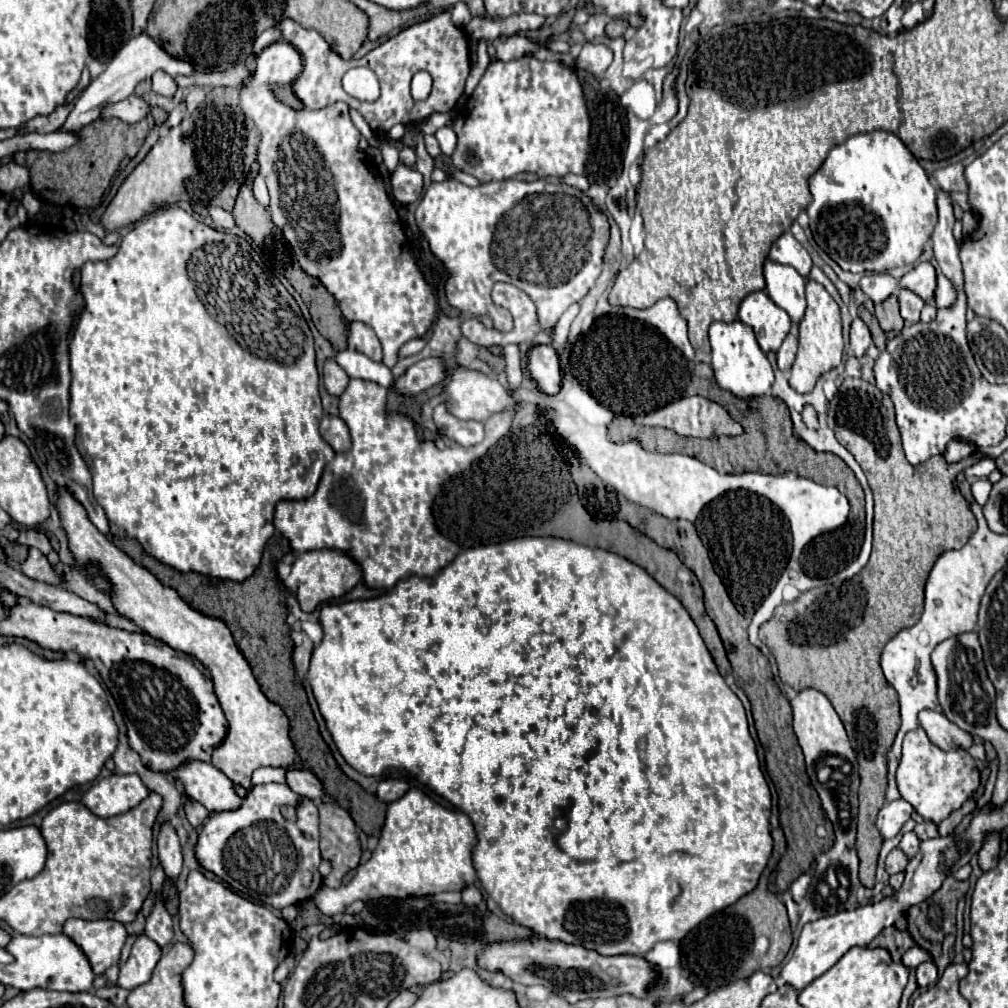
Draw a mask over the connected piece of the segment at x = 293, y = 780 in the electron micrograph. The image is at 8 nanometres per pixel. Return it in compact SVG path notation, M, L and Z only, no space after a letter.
M288 768L288 786L292 792L308 798L308 800L322 800L324 798L324 788L322 782L310 772L310 770L292 770Z

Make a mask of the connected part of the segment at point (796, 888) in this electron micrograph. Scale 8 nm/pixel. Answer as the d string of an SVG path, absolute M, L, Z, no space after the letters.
M802 874L802 876L798 876L798 878L792 882L792 886L790 886L792 898L794 898L796 902L800 902L800 900L804 898L804 894L806 894L808 886L810 886L810 876L808 876L808 874Z

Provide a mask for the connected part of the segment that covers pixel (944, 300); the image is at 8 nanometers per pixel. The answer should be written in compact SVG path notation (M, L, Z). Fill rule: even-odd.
M940 272L938 274L938 288L936 288L936 306L950 308L956 302L956 286L948 282L948 278Z

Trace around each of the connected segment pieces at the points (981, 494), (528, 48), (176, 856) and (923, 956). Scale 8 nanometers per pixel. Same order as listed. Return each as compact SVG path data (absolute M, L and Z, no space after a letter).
M976 480L972 484L972 494L974 494L974 500L984 506L988 502L988 496L990 496L990 490L992 490L992 484L988 480Z
M514 34L514 36L508 36L506 40L502 40L496 48L496 54L492 60L502 60L502 62L508 62L508 60L516 60L516 58L522 58L526 54L532 54L532 40L528 36L522 36L522 34Z
M166 822L162 826L156 844L158 844L160 866L164 868L166 878L168 880L176 880L180 876L180 872L182 872L182 848L180 848L176 830L172 828L170 822Z
M920 946L910 948L910 950L902 956L902 962L904 962L908 968L916 968L916 966L920 966L920 964L926 962L926 960L932 960L932 956L930 956L924 948L920 948Z

